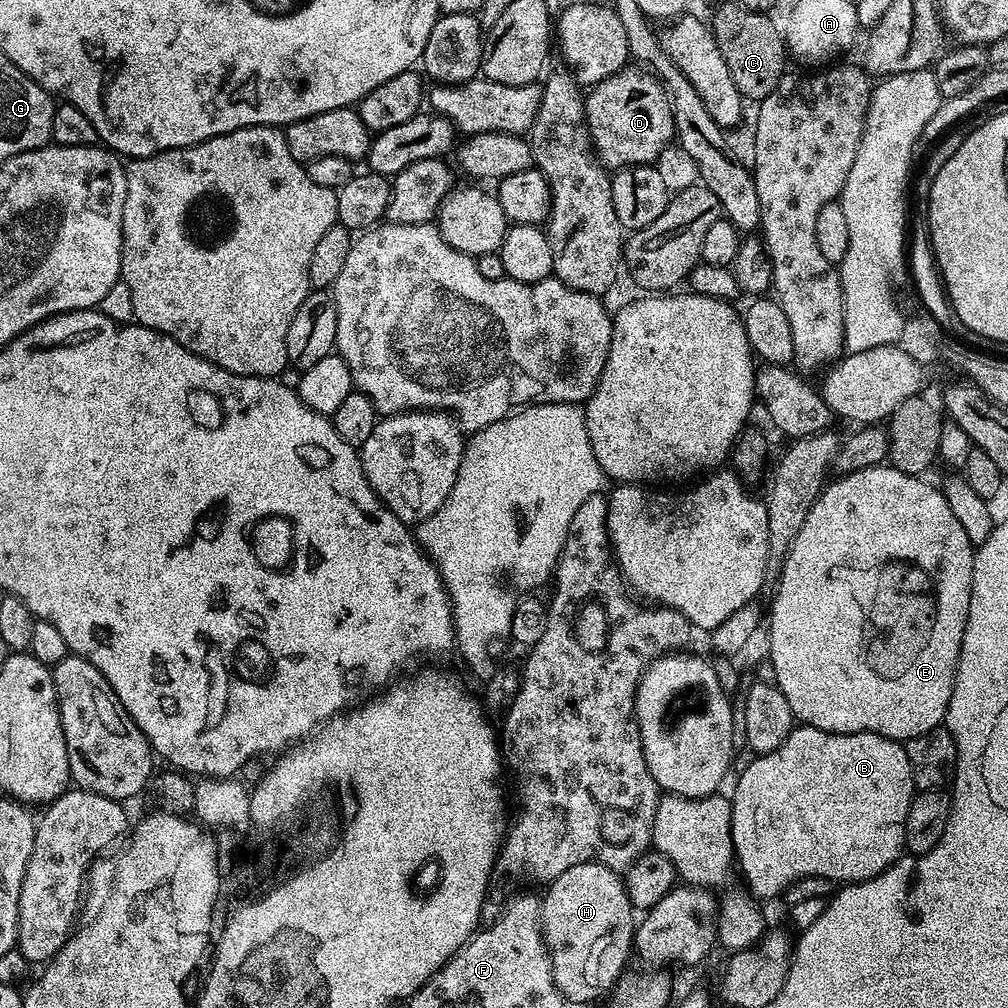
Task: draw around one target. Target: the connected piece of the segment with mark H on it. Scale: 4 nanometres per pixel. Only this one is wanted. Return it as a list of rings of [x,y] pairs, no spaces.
[[[582,862],[582,866],[570,866],[570,870],[558,874],[558,878],[551,881],[547,888],[548,893],[543,893],[540,902],[540,928],[544,931],[544,942],[552,956],[554,982],[569,1002],[596,1000],[621,979],[620,971],[628,956],[630,960],[634,952],[634,909],[628,891],[624,889],[621,873],[607,868],[605,864]]]

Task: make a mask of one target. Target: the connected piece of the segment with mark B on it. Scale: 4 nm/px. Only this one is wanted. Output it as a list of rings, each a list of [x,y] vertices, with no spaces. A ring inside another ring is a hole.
[[[796,726],[786,738],[786,742],[782,742],[782,746],[778,746],[778,750],[761,752],[751,758],[753,760],[741,770],[736,785],[733,786],[732,792],[730,791],[730,799],[732,802],[732,841],[736,851],[735,867],[738,869],[739,875],[740,872],[744,875],[744,880],[748,883],[749,888],[747,891],[753,897],[759,898],[761,901],[772,900],[775,896],[783,897],[792,885],[811,876],[828,878],[844,884],[873,880],[900,859],[905,851],[906,818],[910,814],[913,798],[918,795],[910,758],[906,758],[906,750],[901,741],[879,736],[877,732],[838,734],[837,732],[827,732],[821,728]]]

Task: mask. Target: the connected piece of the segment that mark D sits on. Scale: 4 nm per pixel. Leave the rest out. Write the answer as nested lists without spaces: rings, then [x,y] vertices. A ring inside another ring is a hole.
[[[636,66],[626,67],[618,74],[606,78],[601,84],[595,85],[586,96],[586,115],[595,147],[598,149],[598,159],[609,170],[651,165],[663,154],[664,147],[673,143],[676,134],[672,103],[664,92],[664,85],[651,71],[641,70]]]

